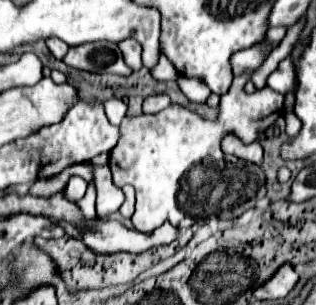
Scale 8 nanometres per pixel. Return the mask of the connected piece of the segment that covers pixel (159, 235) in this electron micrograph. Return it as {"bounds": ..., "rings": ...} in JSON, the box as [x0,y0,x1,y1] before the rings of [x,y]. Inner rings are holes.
{"bounds":[80,219,178,253],"rings":[[[98,219],[94,225],[86,225],[86,229],[80,231],[80,241],[96,253],[142,253],[150,247],[172,243],[176,237],[178,231],[172,229],[170,223],[156,229],[152,235],[144,235],[114,219]]]}

